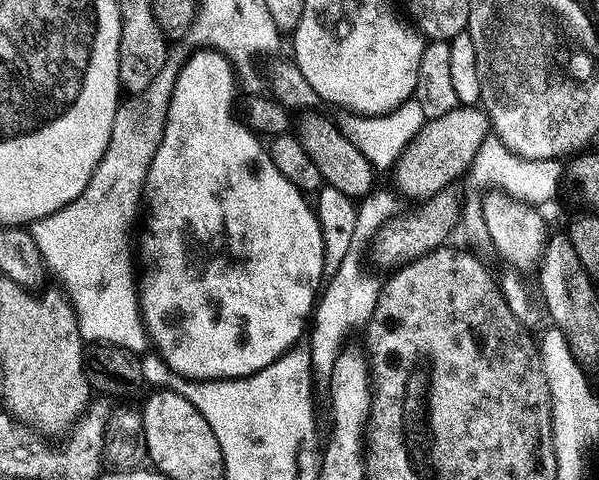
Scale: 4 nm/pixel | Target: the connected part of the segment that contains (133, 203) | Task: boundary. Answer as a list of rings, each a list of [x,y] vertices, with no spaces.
[[[171,51],[167,55],[164,68],[156,74],[155,79],[140,96],[140,100],[128,100],[130,101],[128,103],[125,101],[118,108],[109,146],[100,164],[97,165],[96,172],[92,174],[92,179],[85,186],[84,192],[64,208],[58,209],[56,213],[31,223],[30,231],[36,240],[36,246],[40,249],[49,273],[62,282],[65,290],[63,293],[77,318],[78,331],[83,341],[87,343],[118,346],[137,354],[147,349],[146,329],[142,325],[141,310],[138,307],[137,283],[114,282],[114,274],[128,274],[132,270],[128,234],[137,212],[138,215],[140,212],[147,170],[163,138],[167,108],[170,107],[171,94],[178,82],[183,60],[183,54]]]

